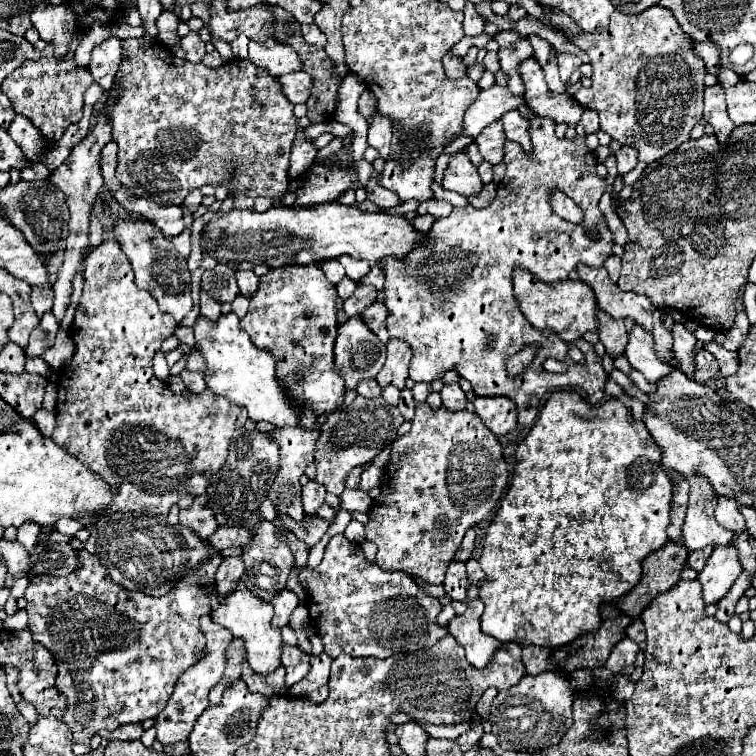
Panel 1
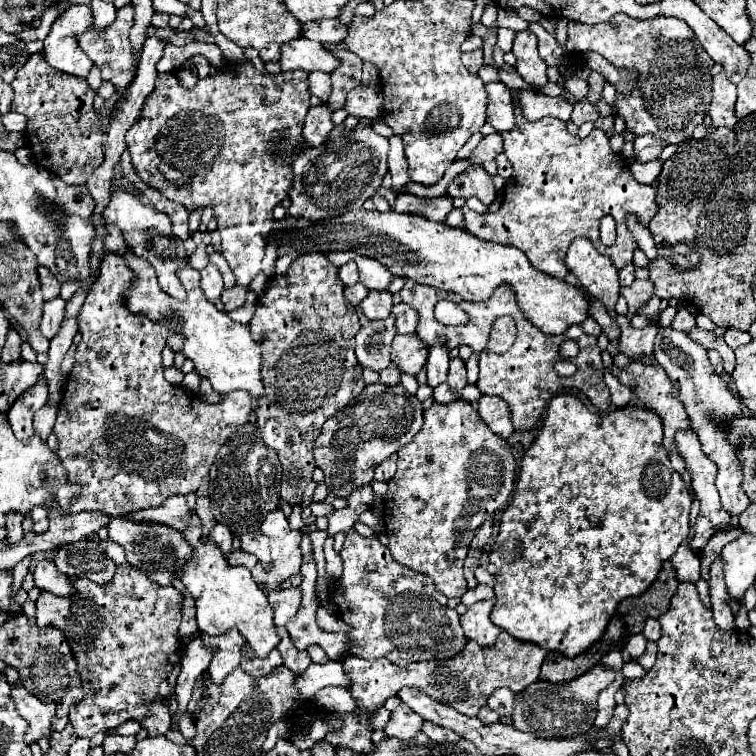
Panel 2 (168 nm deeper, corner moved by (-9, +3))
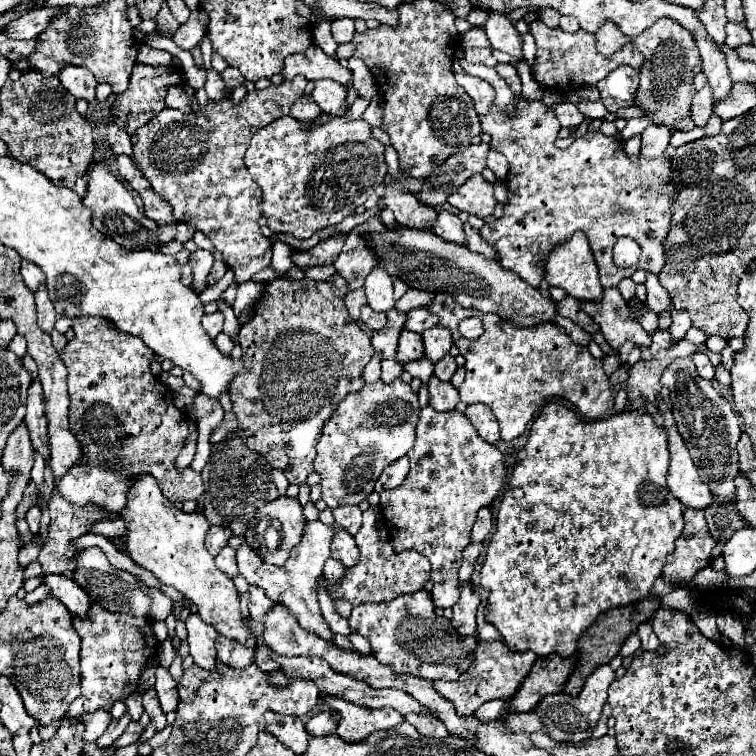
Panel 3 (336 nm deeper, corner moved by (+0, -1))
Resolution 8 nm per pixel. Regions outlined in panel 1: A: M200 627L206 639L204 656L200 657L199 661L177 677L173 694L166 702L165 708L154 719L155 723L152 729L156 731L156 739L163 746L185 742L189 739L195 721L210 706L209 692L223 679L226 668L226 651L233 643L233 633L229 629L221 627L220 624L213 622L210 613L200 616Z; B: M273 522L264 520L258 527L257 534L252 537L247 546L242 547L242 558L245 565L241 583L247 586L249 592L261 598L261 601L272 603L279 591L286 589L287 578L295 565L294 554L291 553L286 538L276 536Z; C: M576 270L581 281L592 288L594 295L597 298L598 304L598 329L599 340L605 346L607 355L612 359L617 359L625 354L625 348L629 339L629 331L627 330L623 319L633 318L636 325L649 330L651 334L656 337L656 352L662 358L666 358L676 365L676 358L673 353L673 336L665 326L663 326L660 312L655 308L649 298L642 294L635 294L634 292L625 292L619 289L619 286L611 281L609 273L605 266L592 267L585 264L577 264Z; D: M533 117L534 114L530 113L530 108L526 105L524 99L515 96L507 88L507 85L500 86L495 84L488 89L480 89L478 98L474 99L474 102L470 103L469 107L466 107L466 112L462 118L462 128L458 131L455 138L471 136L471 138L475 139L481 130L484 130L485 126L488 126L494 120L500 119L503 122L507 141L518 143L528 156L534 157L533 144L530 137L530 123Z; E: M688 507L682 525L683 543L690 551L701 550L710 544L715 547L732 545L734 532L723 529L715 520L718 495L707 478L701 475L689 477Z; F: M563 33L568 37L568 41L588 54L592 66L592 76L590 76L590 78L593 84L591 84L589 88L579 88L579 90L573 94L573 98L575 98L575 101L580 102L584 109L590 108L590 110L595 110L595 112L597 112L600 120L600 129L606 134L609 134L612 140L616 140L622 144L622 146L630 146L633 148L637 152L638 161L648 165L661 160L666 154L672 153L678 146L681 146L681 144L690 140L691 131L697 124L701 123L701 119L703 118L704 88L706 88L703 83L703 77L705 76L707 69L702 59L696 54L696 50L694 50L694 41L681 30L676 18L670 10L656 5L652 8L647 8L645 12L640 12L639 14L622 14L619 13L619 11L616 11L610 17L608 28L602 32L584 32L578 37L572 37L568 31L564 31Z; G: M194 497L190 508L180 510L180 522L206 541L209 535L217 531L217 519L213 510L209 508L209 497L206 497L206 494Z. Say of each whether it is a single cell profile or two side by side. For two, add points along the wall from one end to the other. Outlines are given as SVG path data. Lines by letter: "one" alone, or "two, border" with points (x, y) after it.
A: one
B: one
C: two, border (598, 309), (603, 309), (610, 315), (622, 319)
D: two, border (499, 118), (509, 109), (516, 109), (530, 119)
E: one
F: one
G: one

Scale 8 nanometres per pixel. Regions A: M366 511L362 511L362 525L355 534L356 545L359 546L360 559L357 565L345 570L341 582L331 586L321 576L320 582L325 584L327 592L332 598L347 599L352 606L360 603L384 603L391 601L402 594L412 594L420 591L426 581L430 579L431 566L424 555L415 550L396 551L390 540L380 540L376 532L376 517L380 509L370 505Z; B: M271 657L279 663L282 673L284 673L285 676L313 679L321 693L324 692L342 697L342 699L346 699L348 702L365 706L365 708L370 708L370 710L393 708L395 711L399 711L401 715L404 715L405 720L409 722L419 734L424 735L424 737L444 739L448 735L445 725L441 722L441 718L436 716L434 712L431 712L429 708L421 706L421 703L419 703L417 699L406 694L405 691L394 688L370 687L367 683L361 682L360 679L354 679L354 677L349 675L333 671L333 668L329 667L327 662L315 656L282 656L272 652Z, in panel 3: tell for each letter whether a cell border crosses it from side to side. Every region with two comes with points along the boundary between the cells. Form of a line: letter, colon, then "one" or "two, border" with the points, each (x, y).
A: one
B: two, border (405, 716), (410, 713), (424, 713), (435, 716)

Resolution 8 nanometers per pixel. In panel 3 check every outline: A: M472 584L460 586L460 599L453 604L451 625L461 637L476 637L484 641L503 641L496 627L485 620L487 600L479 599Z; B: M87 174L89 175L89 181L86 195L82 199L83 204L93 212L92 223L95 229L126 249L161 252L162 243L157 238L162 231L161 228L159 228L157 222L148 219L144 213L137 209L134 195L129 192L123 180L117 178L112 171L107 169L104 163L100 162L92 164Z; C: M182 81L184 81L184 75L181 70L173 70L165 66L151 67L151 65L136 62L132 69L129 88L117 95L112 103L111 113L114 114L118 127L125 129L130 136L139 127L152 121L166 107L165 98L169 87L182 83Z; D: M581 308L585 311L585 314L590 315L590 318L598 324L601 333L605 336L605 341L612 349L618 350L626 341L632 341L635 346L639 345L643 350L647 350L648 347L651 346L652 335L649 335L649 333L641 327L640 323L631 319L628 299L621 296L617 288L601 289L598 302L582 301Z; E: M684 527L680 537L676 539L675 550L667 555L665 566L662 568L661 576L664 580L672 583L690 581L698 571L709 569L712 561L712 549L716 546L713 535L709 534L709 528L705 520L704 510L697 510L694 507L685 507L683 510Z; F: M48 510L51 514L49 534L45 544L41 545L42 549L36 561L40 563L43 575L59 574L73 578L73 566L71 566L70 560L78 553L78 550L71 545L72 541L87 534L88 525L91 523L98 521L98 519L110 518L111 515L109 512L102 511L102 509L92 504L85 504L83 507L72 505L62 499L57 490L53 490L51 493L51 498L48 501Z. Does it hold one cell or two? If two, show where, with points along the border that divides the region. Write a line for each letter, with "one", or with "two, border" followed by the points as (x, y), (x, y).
A: two, border (481, 600), (474, 618), (478, 637)
B: one
C: one
D: one
E: one
F: one

